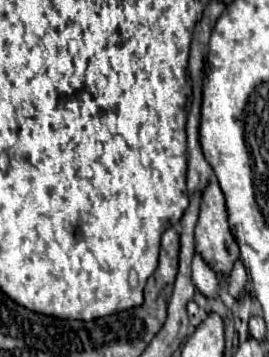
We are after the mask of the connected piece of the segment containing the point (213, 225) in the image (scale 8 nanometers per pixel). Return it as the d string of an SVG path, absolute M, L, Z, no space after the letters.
M215 179L209 181L201 195L195 245L197 253L201 253L215 273L229 273L233 269L233 261L239 257L239 247L227 225L223 191Z

